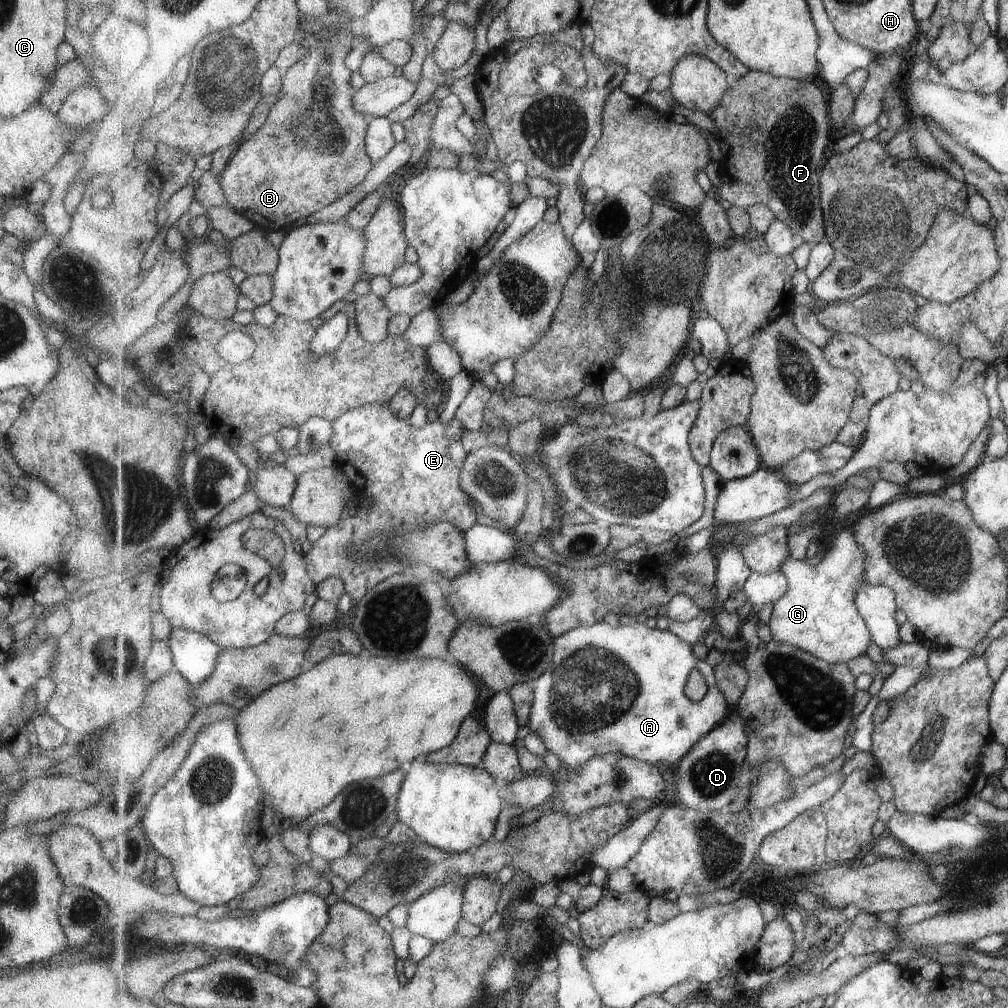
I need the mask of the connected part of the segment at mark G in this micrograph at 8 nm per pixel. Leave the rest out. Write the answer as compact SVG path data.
M851 525L837 534L833 546L825 553L820 563L811 566L807 560L790 558L781 570L789 579L789 590L774 604L769 621L768 627L772 630L773 640L796 646L829 663L848 663L858 656L865 655L873 638L856 603L858 590L866 578L865 559L868 559L866 552L855 538Z

